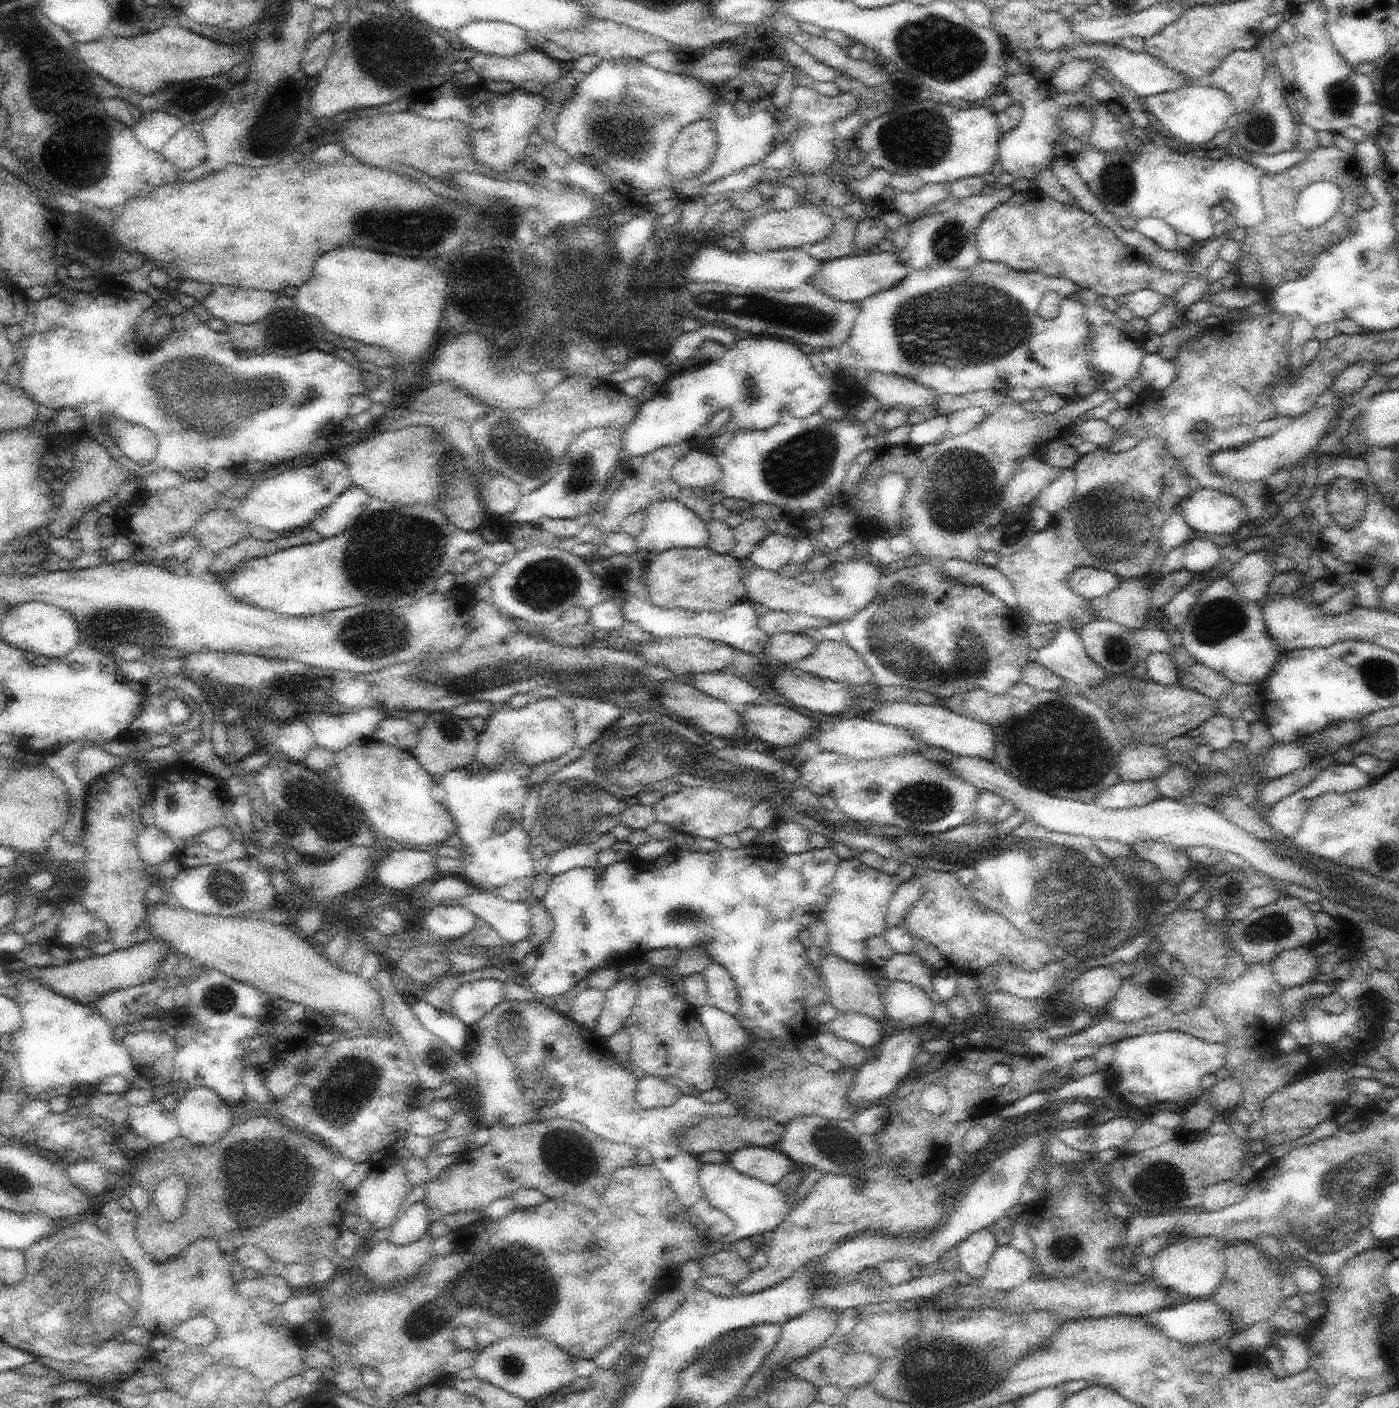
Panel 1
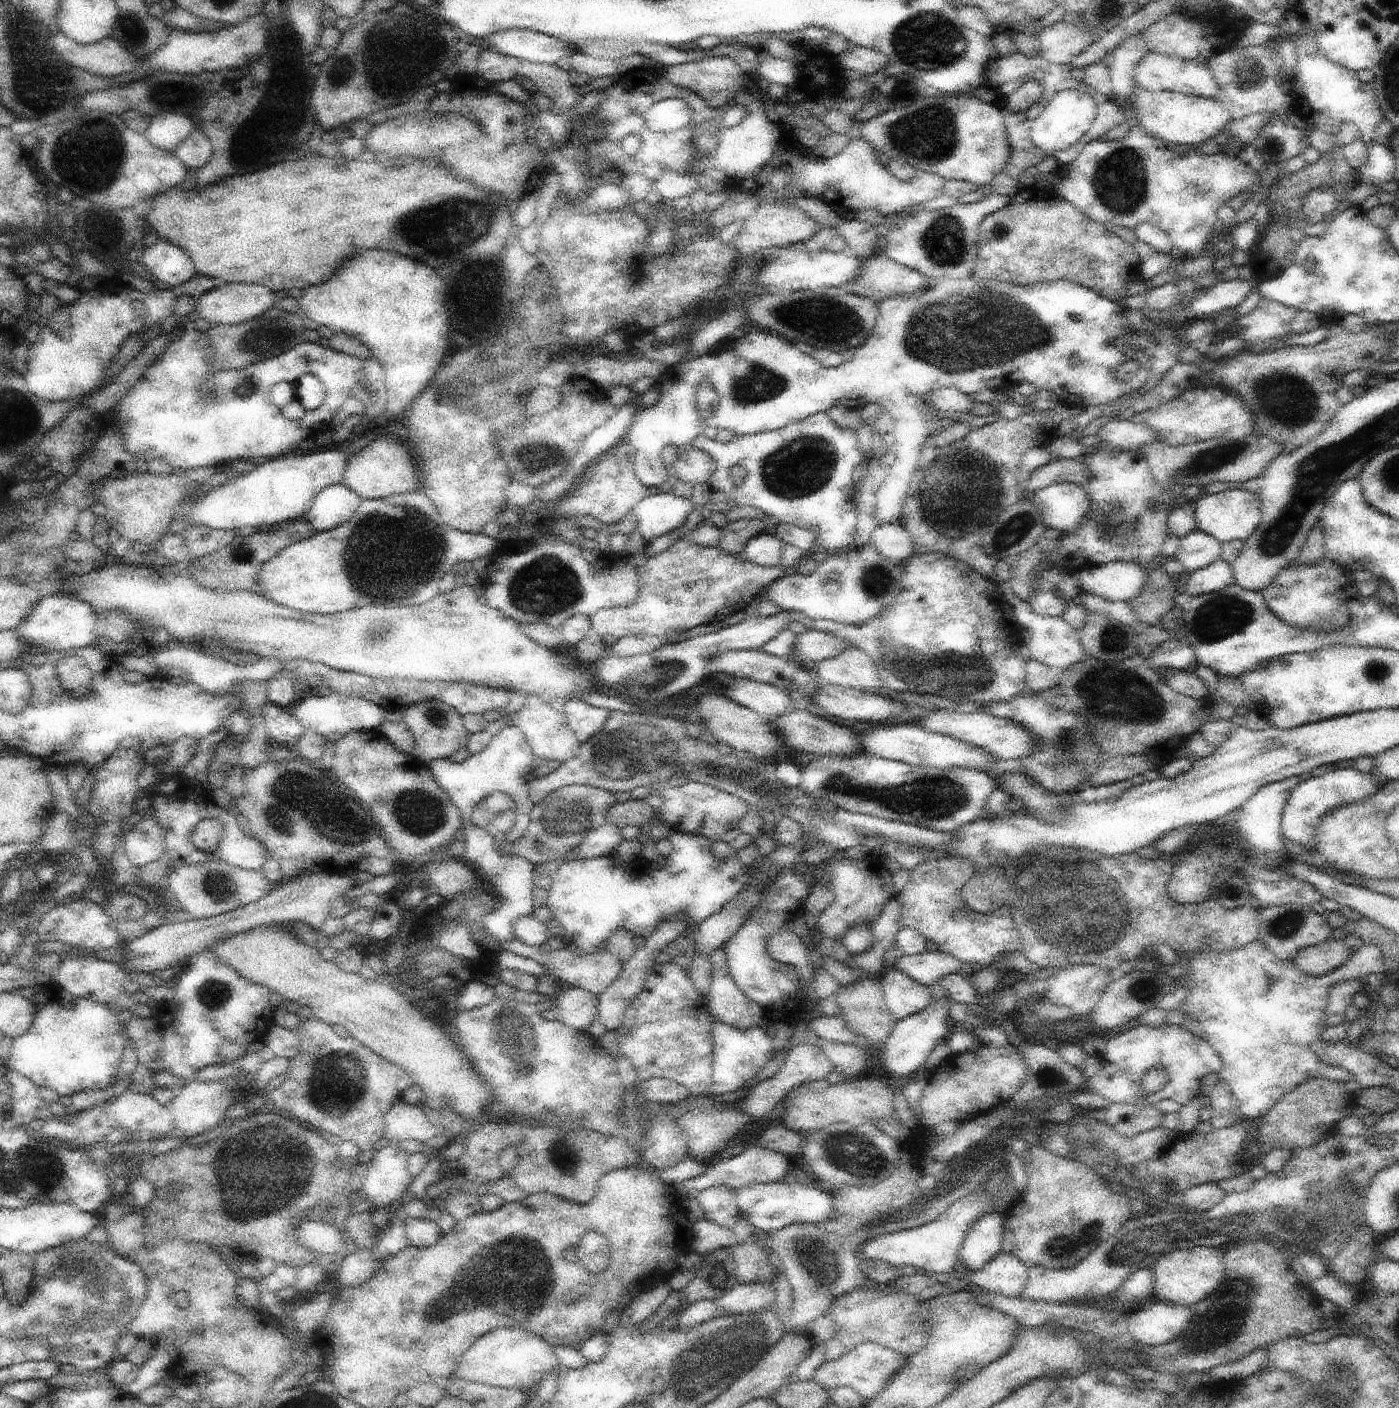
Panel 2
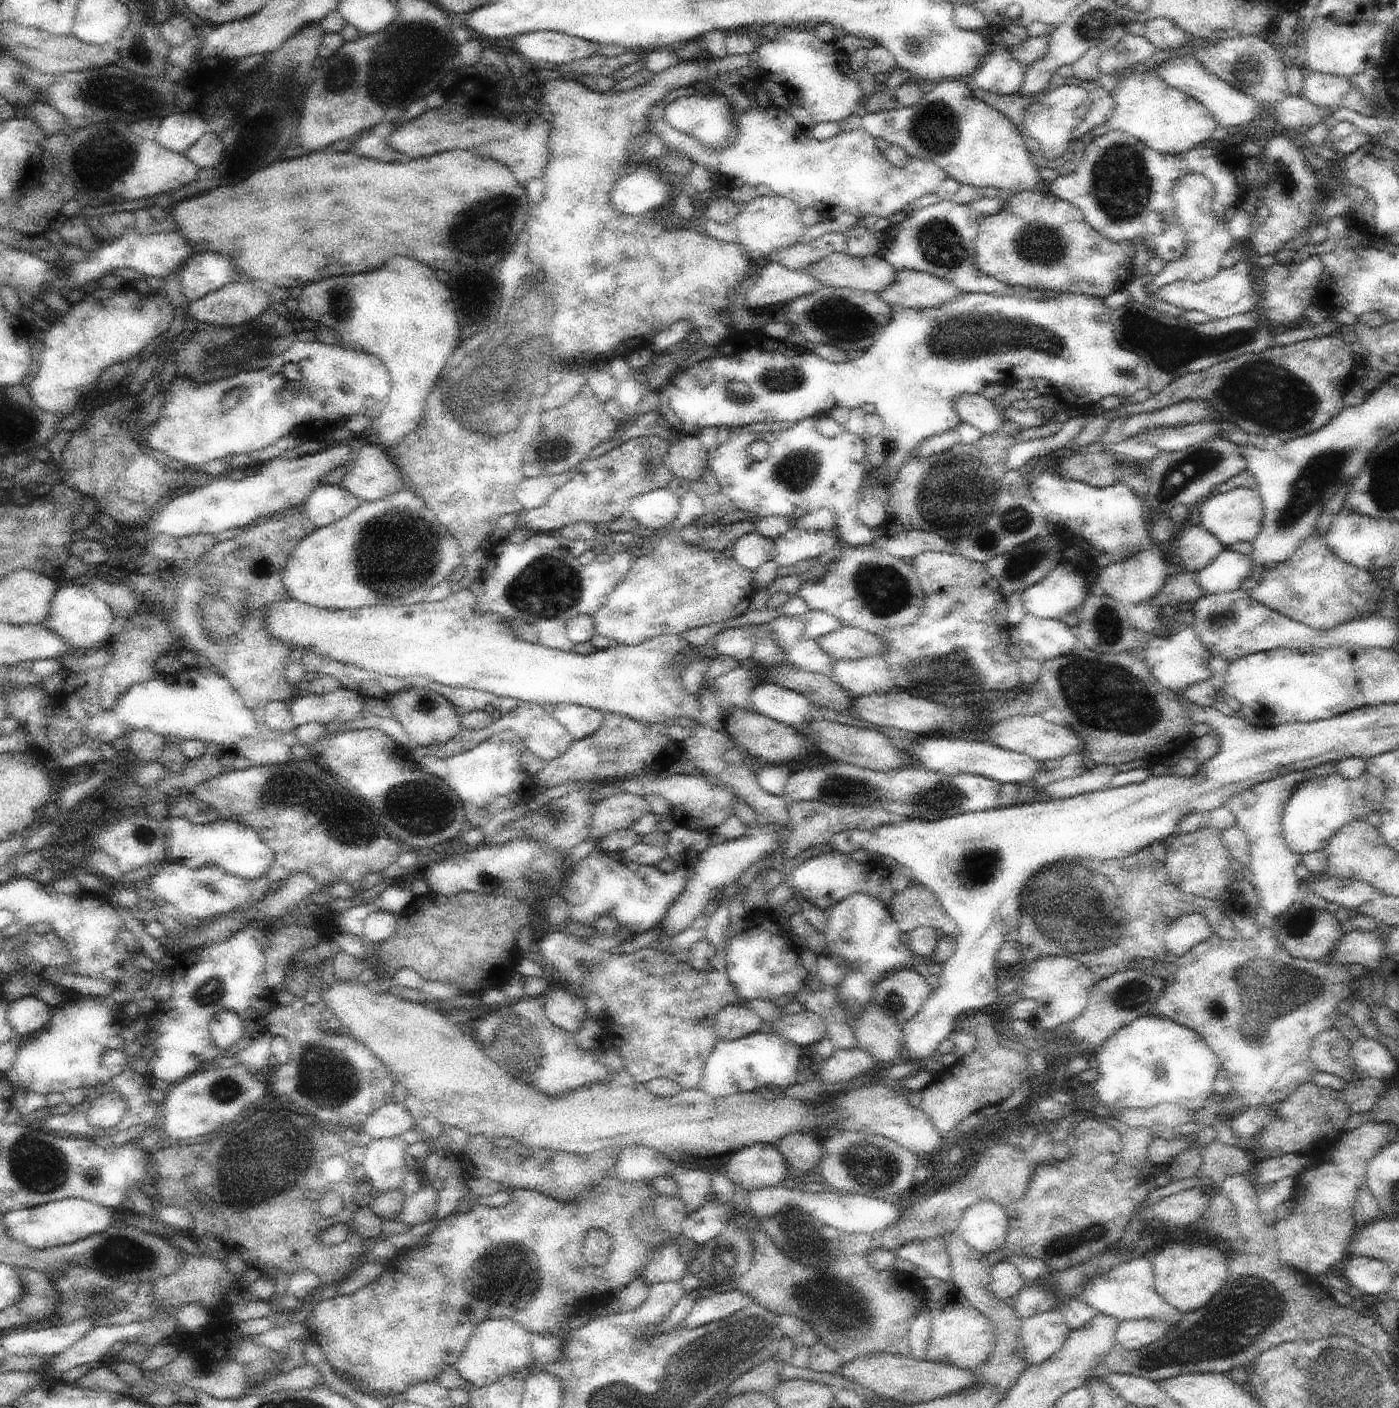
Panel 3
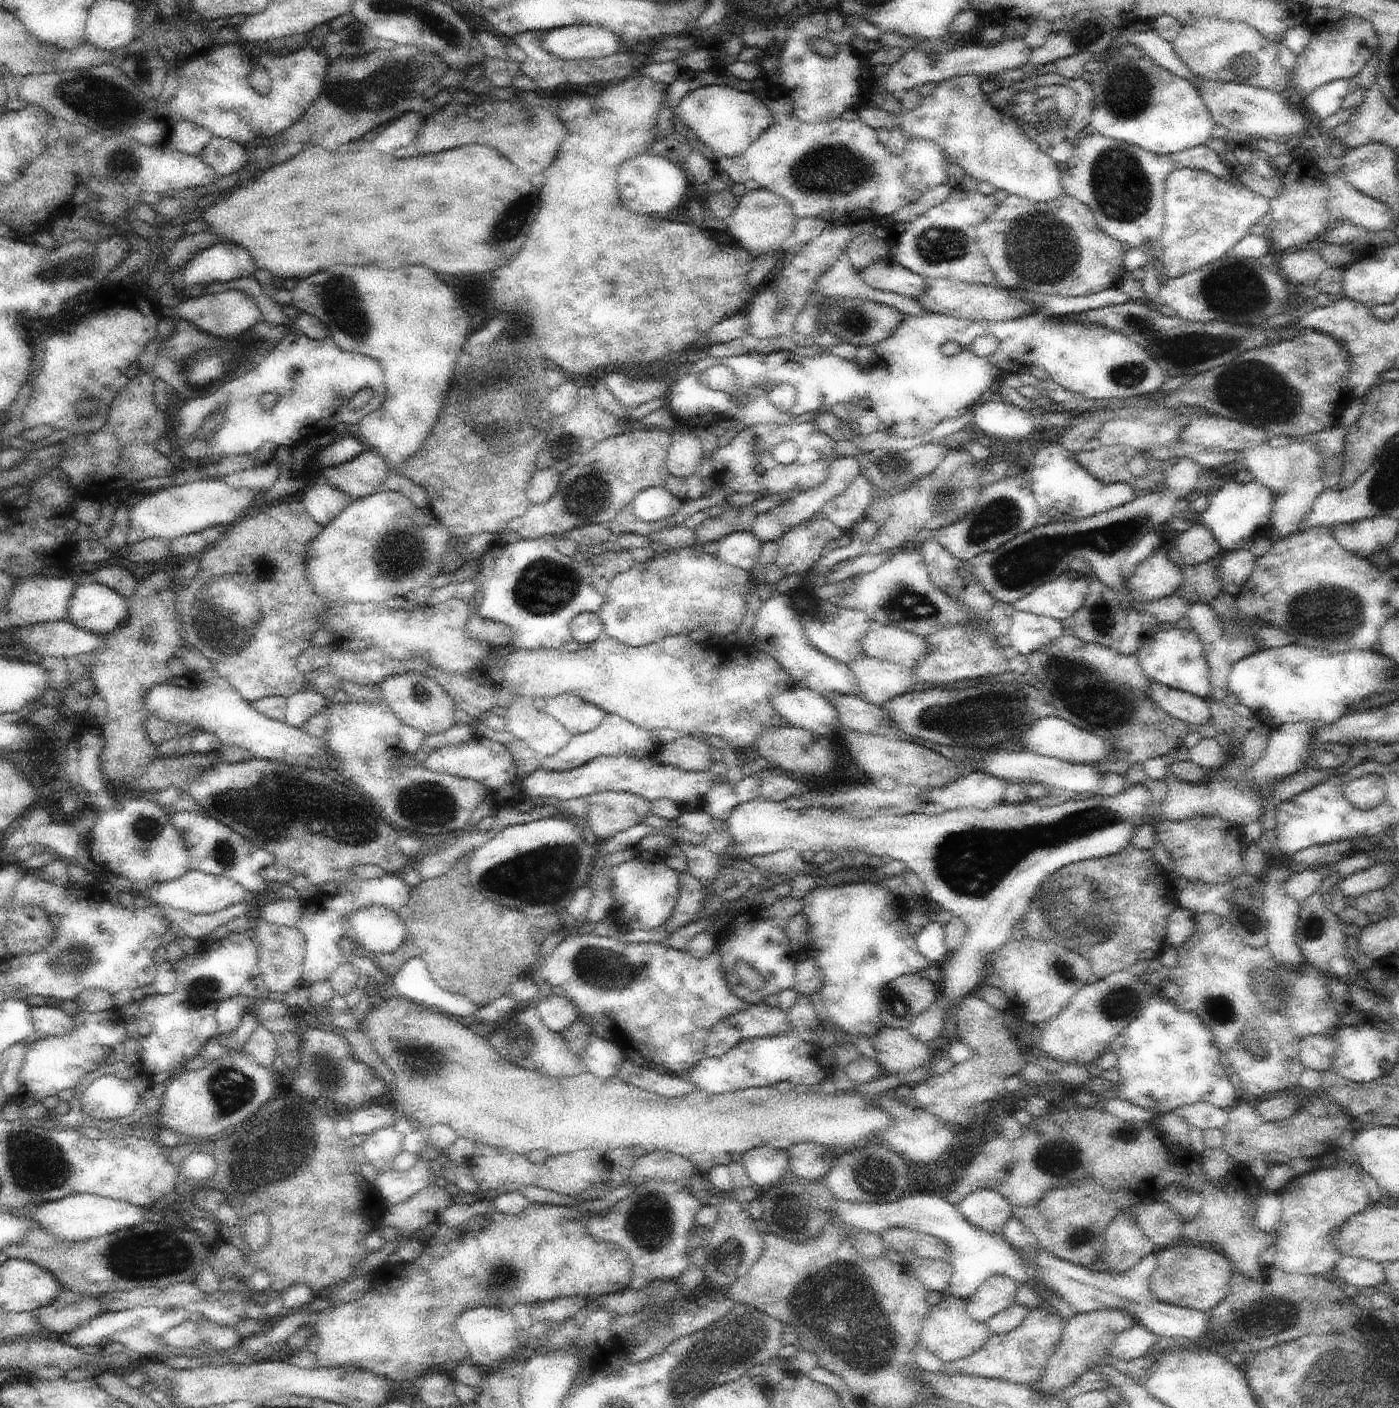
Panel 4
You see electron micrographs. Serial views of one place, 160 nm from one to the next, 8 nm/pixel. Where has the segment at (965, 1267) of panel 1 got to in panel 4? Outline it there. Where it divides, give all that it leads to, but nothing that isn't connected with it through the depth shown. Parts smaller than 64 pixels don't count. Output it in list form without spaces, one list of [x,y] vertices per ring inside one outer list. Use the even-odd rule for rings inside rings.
[[[979,1188],[957,1207],[974,1228],[993,1235],[1002,1235],[1012,1217],[1011,1204],[992,1189]]]

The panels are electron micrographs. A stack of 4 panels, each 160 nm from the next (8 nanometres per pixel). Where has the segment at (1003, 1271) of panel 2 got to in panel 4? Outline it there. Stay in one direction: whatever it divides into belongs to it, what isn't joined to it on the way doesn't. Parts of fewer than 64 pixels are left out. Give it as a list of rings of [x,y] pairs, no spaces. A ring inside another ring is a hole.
[[[993,1274],[967,1298],[968,1314],[974,1320],[987,1322],[1015,1303],[1019,1286],[1019,1282],[1010,1275]]]

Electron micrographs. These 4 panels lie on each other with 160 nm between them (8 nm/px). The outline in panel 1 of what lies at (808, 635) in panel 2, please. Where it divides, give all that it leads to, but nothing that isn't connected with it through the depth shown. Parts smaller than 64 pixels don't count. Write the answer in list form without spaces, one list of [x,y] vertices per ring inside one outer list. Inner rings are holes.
[[[784,631],[768,635],[763,652],[774,662],[787,665],[796,664],[799,660],[810,656],[818,646],[806,633]]]

